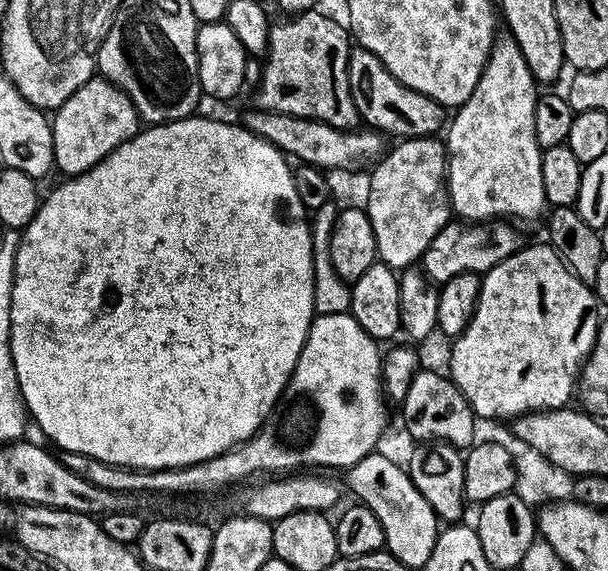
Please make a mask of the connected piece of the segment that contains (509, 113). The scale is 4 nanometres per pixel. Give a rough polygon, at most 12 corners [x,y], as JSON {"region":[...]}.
{"region":[[512,33],[447,125],[464,222],[545,215],[538,85]]}

